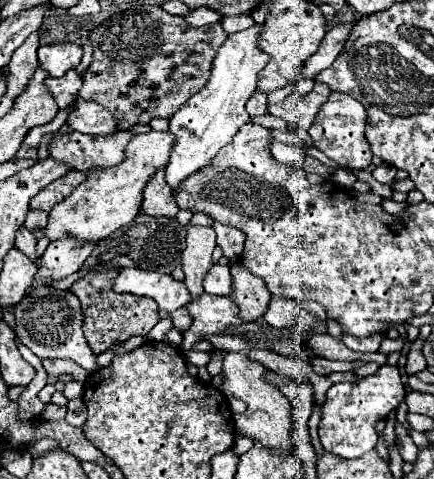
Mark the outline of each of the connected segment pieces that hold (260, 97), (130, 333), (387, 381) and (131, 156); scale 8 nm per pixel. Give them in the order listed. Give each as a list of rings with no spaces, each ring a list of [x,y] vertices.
[[[253,93],[247,101],[247,111],[251,117],[265,115],[267,113],[267,95],[265,93]]]
[[[109,269],[109,271],[103,271],[103,273],[101,273],[101,271],[93,271],[93,273],[87,273],[83,279],[75,281],[75,283],[71,285],[71,291],[81,299],[83,313],[85,313],[83,333],[85,333],[85,337],[87,337],[87,341],[89,341],[89,347],[93,349],[95,355],[101,355],[101,353],[107,351],[111,345],[121,343],[121,341],[127,341],[127,339],[131,339],[131,337],[135,337],[135,335],[145,337],[145,335],[157,325],[157,321],[159,321],[159,317],[157,317],[157,311],[159,311],[159,309],[157,309],[155,301],[151,301],[149,297],[117,295],[117,293],[113,291],[113,281],[111,281],[111,277],[115,277],[115,273],[119,273],[119,269]]]
[[[383,365],[375,375],[363,377],[359,383],[335,383],[327,391],[327,401],[321,409],[319,421],[319,439],[325,451],[341,457],[361,457],[367,451],[375,449],[377,433],[375,421],[387,417],[387,413],[405,397],[405,387],[397,365]]]
[[[149,131],[137,137],[133,135],[131,141],[125,145],[123,165],[109,169],[99,167],[87,171],[87,181],[83,181],[65,201],[55,205],[55,209],[49,213],[49,223],[47,223],[49,239],[55,241],[69,233],[83,241],[97,241],[109,237],[119,227],[131,223],[141,211],[145,185],[157,173],[157,169],[167,167],[169,153],[175,141],[177,141],[175,135],[169,131],[167,133]]]

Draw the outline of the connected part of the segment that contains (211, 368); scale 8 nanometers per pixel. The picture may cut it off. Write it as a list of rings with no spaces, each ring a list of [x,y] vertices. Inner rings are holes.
[[[219,349],[215,350],[215,353],[213,353],[211,360],[209,361],[209,365],[207,365],[207,371],[209,371],[209,375],[211,375],[211,377],[217,377],[217,375],[221,373],[222,360],[225,353],[226,351]]]

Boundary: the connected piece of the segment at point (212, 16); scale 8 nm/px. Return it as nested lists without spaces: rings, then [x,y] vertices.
[[[199,7],[199,9],[191,11],[191,13],[185,17],[185,21],[187,21],[189,25],[203,27],[203,25],[211,25],[211,23],[221,21],[221,15],[215,13],[213,9],[209,9],[209,7]]]

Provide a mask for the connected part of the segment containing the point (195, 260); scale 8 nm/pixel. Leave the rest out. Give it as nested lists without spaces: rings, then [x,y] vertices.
[[[193,227],[187,229],[187,247],[181,255],[181,267],[185,271],[185,285],[191,293],[193,301],[203,293],[203,279],[207,271],[215,265],[213,263],[213,249],[215,243],[215,231],[213,227]]]

